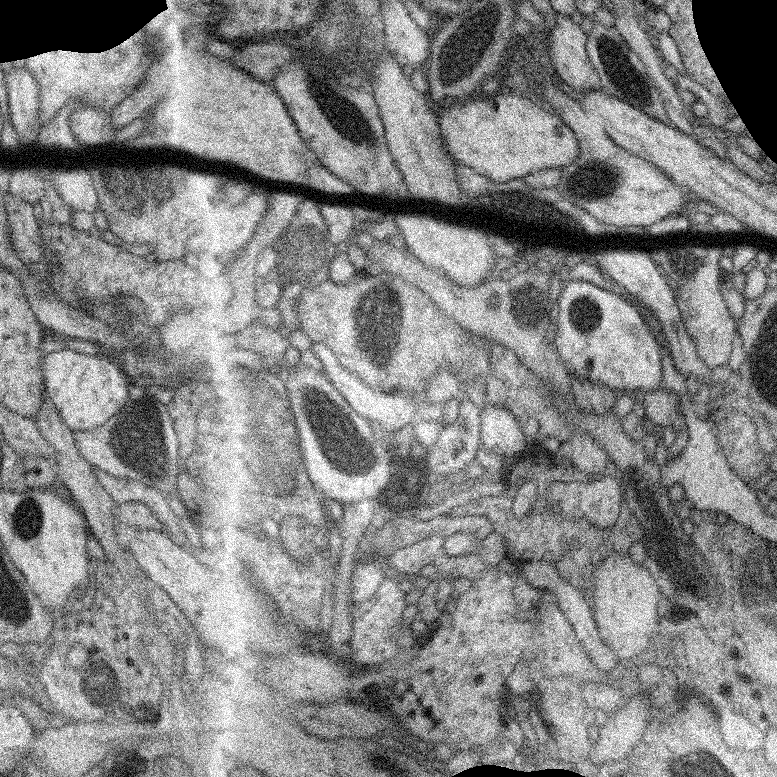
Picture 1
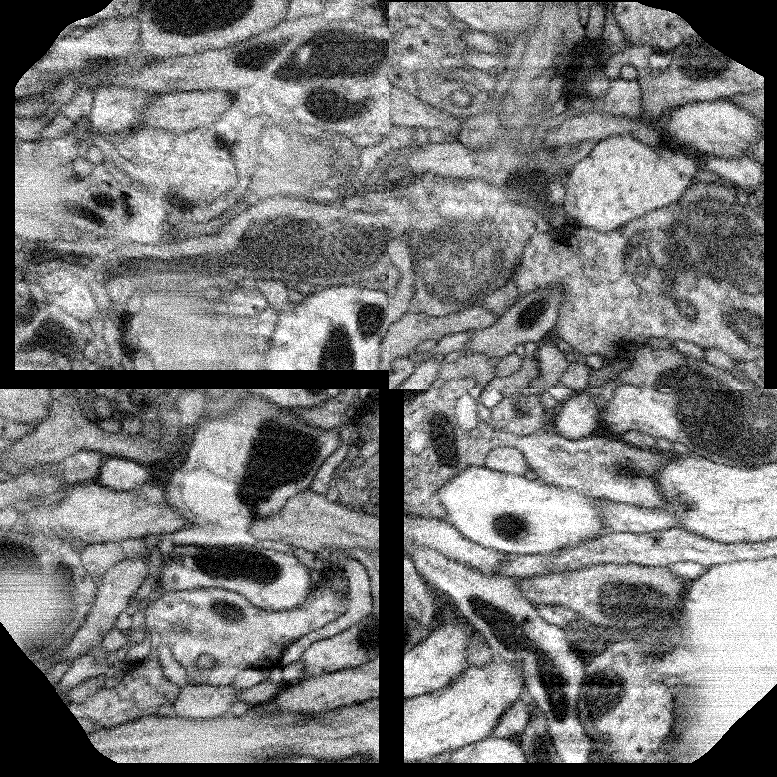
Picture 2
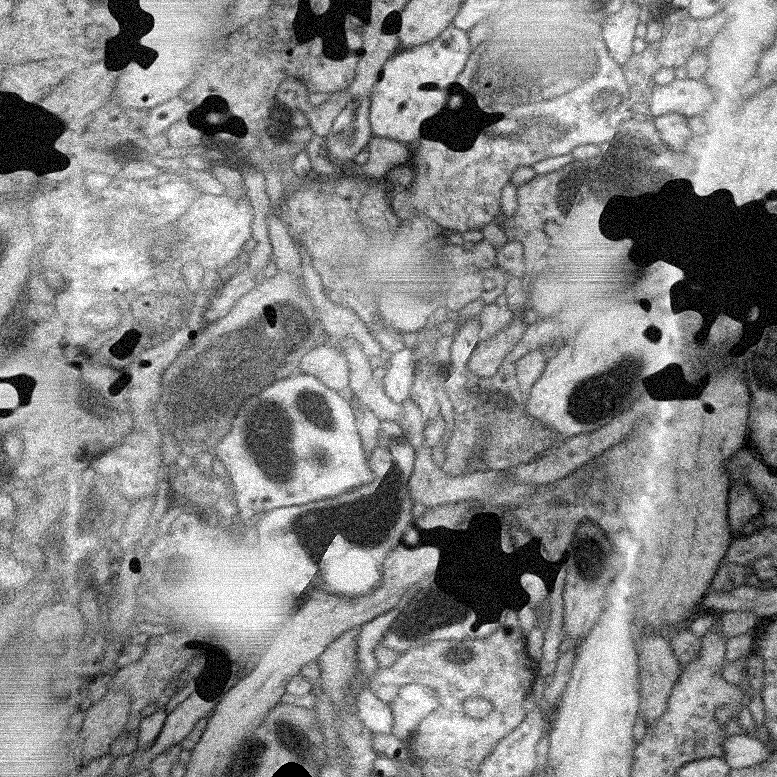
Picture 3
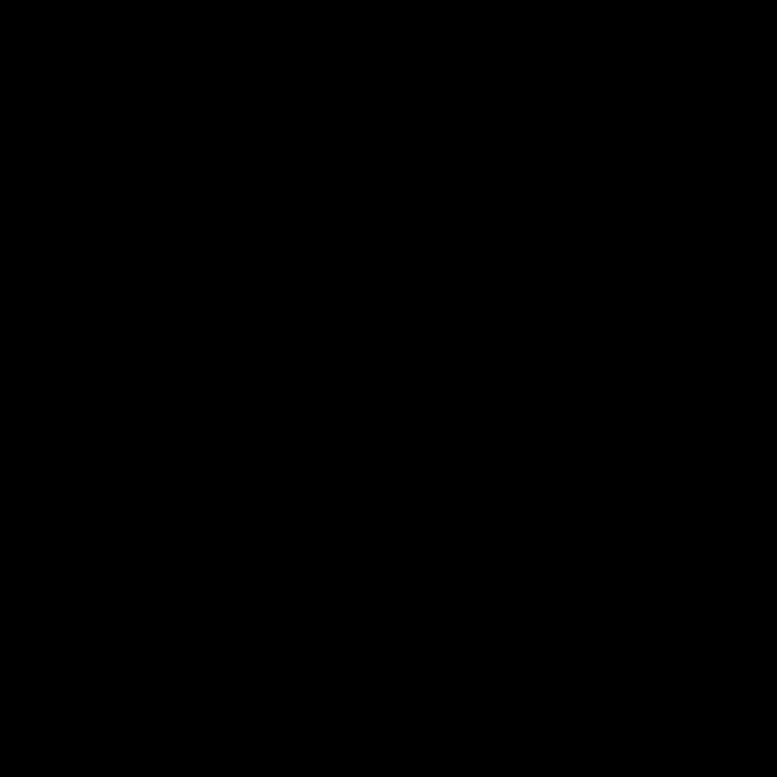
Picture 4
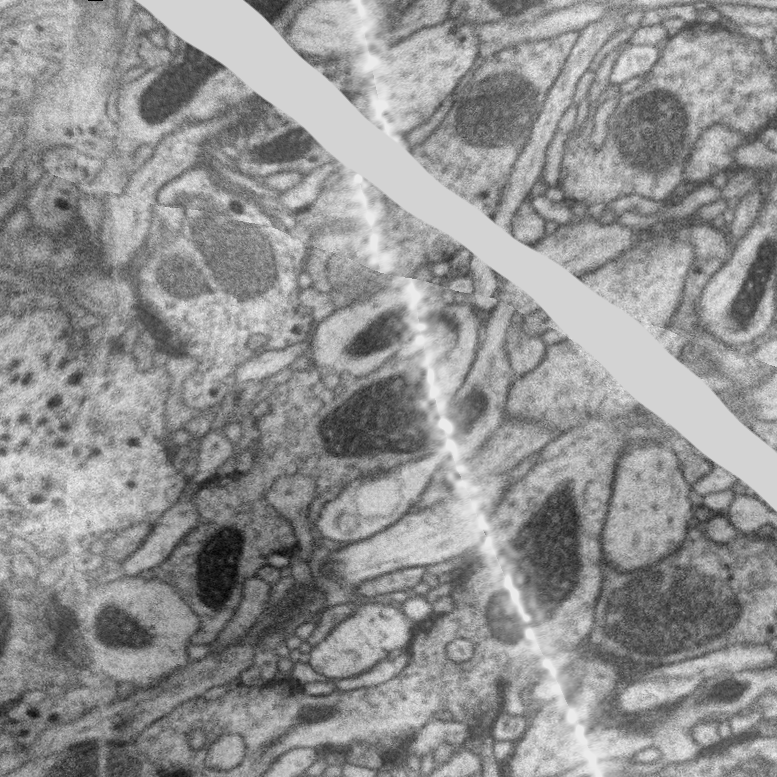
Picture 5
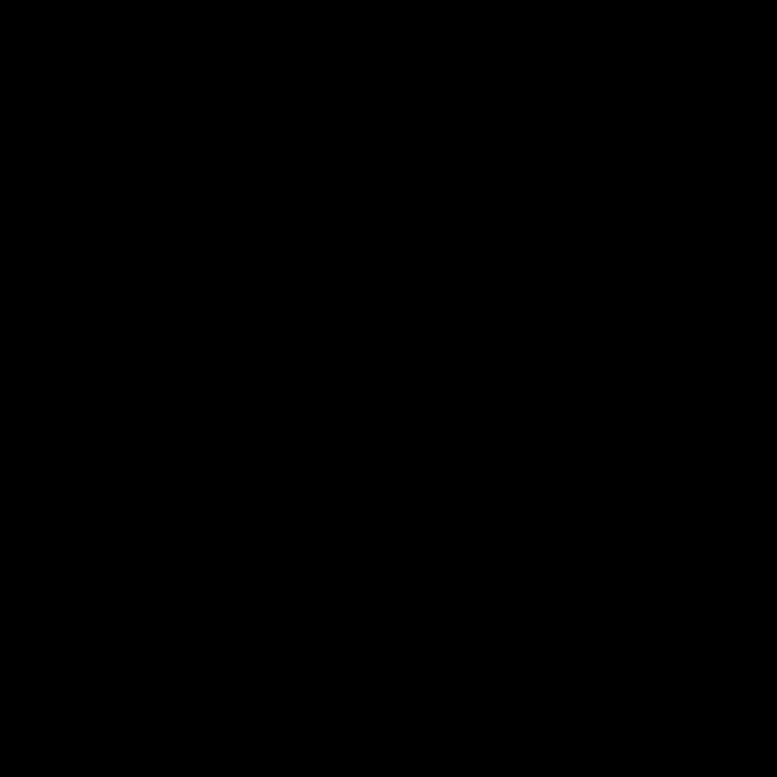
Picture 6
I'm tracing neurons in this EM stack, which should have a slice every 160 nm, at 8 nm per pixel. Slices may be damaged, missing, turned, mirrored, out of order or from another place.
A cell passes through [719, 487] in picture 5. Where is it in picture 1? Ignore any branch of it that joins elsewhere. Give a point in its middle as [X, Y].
[408, 43]

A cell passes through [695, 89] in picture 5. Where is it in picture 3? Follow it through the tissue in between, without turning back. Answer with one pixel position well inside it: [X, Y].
[628, 174]

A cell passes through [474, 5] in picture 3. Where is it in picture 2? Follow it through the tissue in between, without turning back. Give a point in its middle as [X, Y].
[745, 175]

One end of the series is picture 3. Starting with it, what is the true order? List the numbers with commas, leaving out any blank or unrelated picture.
3, 2, 1, 5

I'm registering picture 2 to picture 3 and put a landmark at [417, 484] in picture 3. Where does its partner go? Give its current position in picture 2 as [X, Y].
[327, 470]

